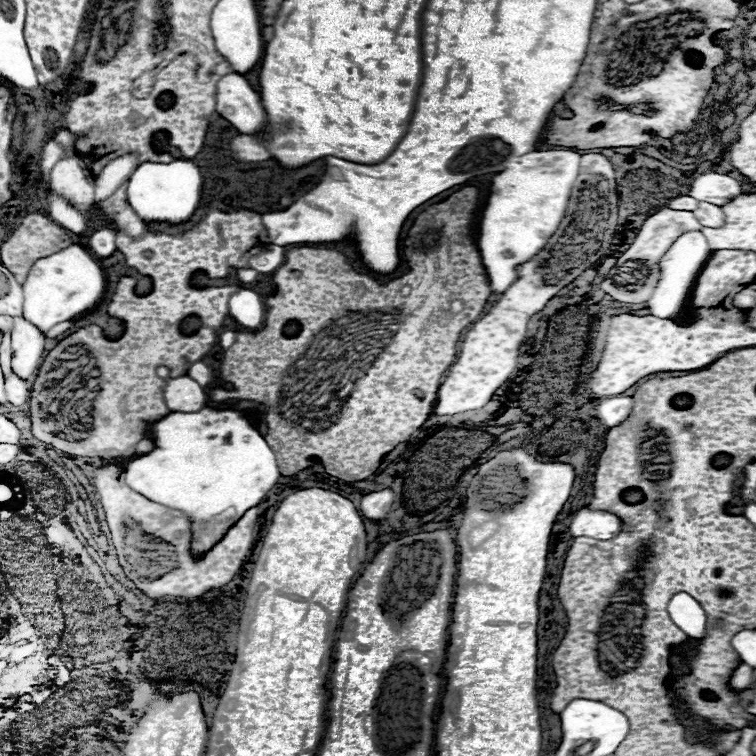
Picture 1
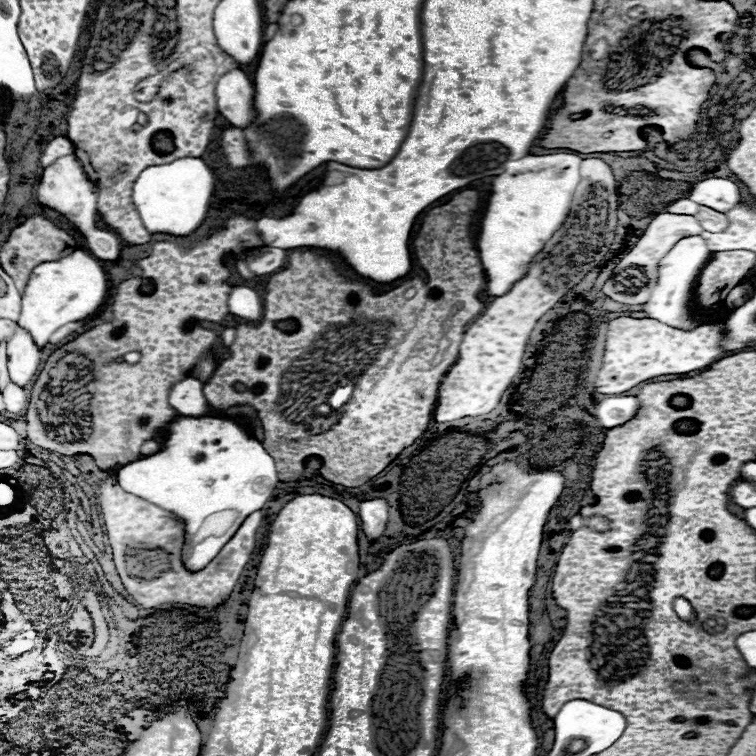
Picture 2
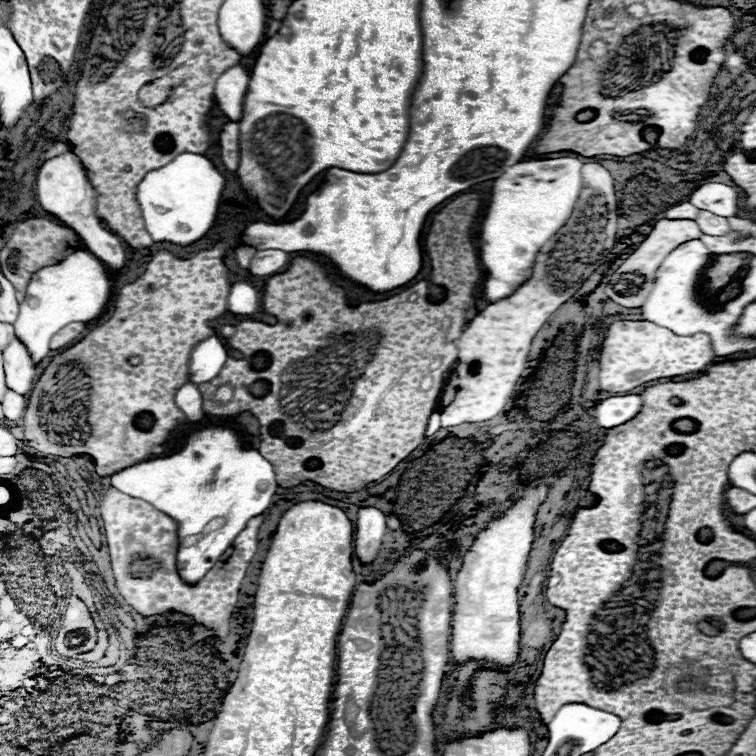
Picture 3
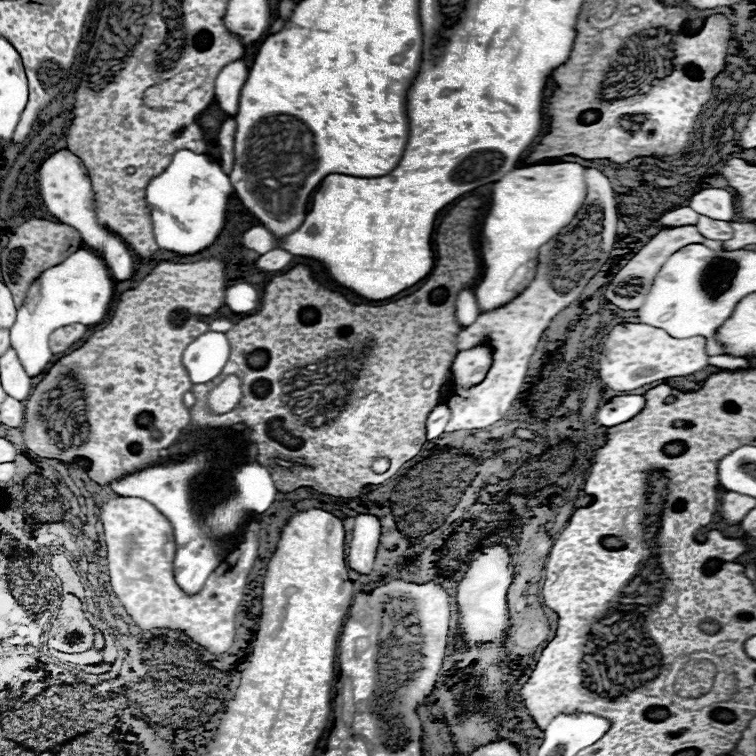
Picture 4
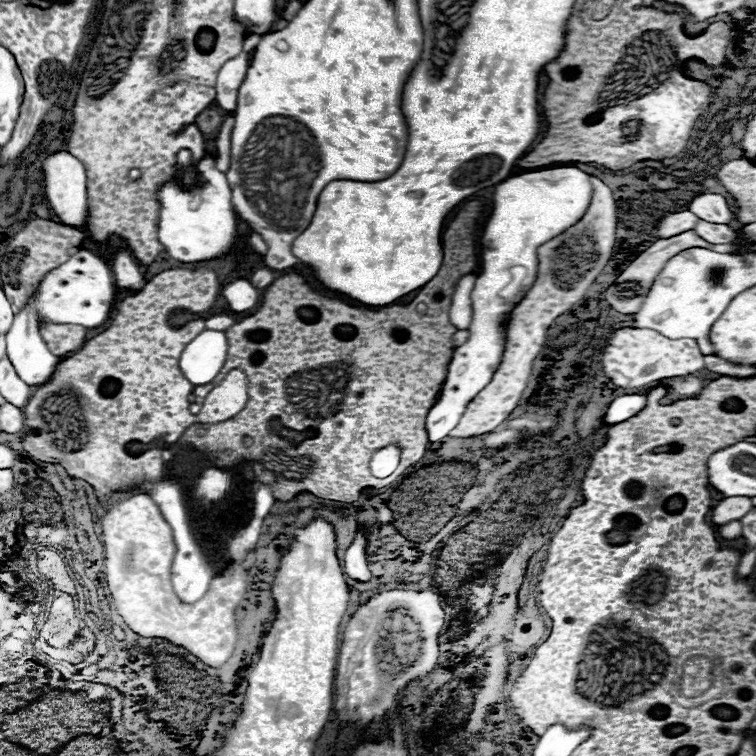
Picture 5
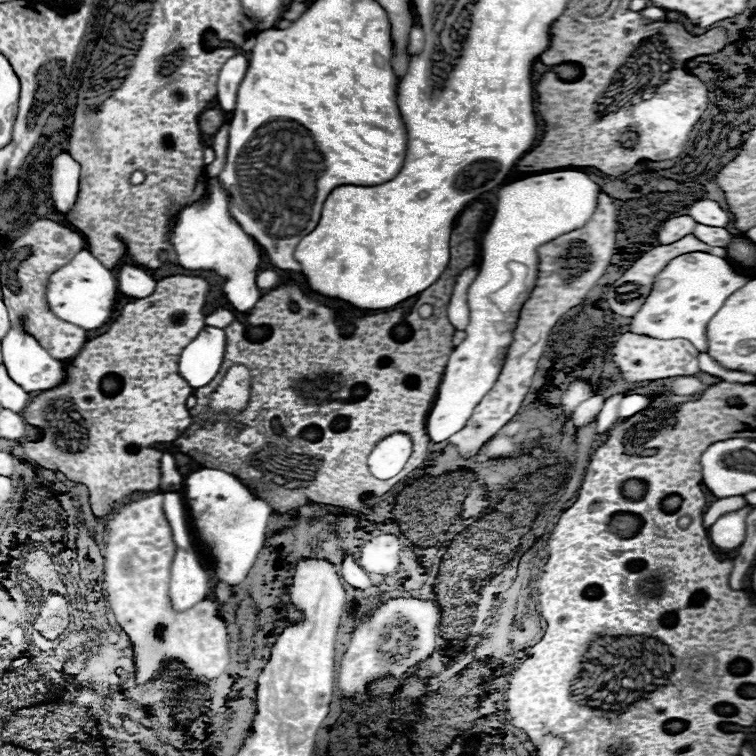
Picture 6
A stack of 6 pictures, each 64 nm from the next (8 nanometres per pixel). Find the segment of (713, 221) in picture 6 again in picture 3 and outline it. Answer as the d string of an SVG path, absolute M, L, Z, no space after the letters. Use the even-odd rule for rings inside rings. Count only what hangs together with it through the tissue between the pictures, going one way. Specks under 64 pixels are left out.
M716 182L702 184L690 194L690 202L700 210L724 218L736 216L738 212L738 192L726 184L716 184Z

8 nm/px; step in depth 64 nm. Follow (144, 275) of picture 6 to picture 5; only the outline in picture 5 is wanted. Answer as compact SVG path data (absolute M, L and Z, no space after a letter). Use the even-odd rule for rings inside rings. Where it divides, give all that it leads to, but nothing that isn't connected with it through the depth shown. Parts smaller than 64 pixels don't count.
M116 248L112 256L112 272L116 278L116 284L126 290L142 290L146 286L146 278L138 266L138 262L132 258L132 254L126 248Z

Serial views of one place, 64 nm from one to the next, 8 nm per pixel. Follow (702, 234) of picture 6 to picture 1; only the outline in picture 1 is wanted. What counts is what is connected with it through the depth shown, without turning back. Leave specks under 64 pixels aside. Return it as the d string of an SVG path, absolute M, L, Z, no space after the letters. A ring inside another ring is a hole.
M706 202L698 204L698 208L694 210L694 216L698 218L698 222L702 226L708 226L708 228L720 228L726 222L722 208L718 208L714 204L706 204Z

